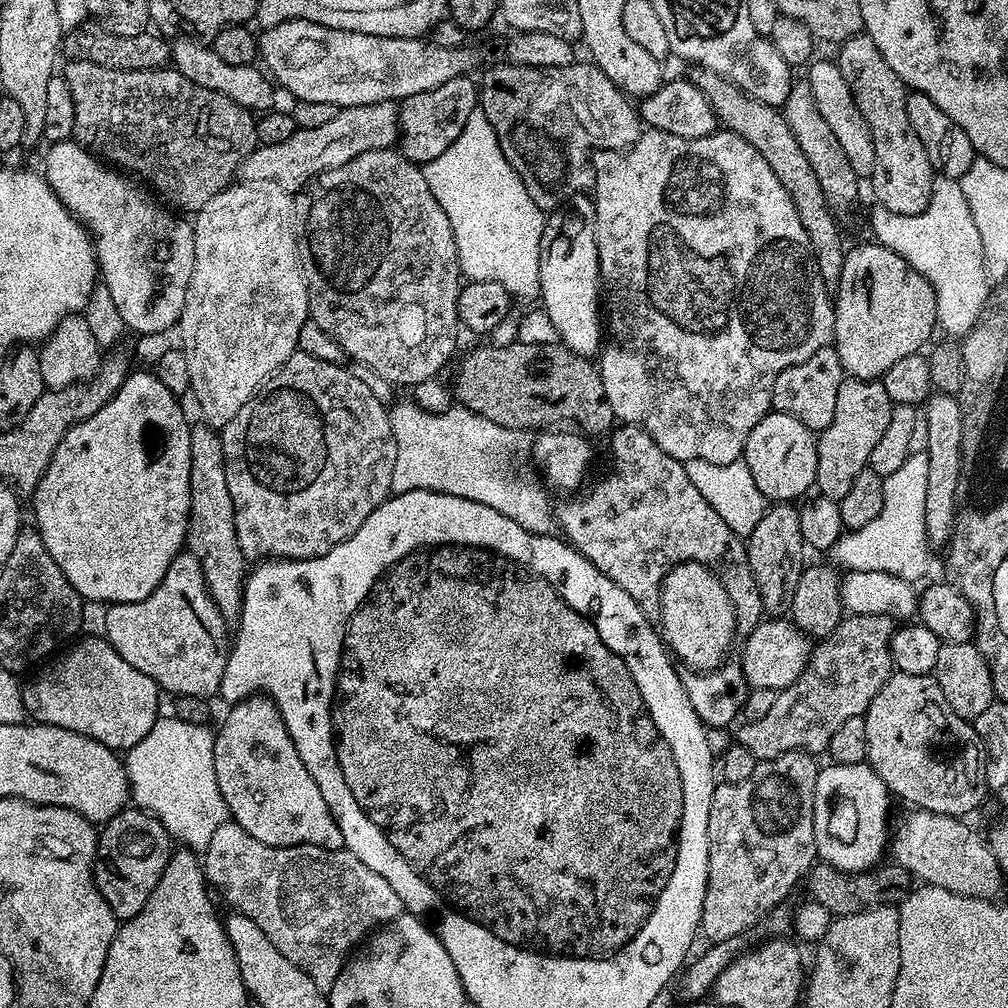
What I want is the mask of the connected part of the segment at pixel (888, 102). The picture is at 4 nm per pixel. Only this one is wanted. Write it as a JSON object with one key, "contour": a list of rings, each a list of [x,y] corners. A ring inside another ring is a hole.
{"contour":[[[867,34],[851,36],[839,48],[840,53],[834,56],[835,62],[842,70],[842,78],[846,78],[846,86],[850,86],[850,94],[854,94],[854,102],[862,118],[866,118],[866,126],[870,126],[874,138],[874,174],[870,184],[876,195],[875,203],[894,214],[922,214],[922,210],[930,206],[934,173],[922,142],[918,142],[918,134],[914,134],[914,126],[910,126],[910,114],[906,114],[910,89],[898,74],[894,74],[874,38]]]}

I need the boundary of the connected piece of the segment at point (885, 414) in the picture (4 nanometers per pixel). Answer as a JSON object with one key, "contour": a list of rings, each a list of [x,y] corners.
{"contour":[[[845,378],[842,386],[838,386],[834,419],[824,432],[819,433],[816,442],[818,474],[814,488],[819,495],[837,502],[846,498],[854,478],[858,478],[858,474],[868,467],[870,454],[890,423],[893,407],[890,394],[886,394],[886,386],[880,380]]]}

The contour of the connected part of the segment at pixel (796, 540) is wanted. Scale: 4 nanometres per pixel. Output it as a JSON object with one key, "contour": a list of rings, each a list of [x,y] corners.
{"contour":[[[769,503],[762,518],[758,518],[758,526],[754,526],[752,533],[746,538],[750,574],[754,574],[758,594],[762,594],[764,611],[772,618],[784,618],[791,613],[794,589],[797,588],[798,578],[806,567],[806,559],[804,560],[806,545],[799,514],[800,508],[795,503]]]}

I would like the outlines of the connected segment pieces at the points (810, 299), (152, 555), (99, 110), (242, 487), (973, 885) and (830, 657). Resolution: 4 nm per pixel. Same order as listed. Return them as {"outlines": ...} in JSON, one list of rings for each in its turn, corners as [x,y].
{"outlines":[[[[648,128],[641,131],[638,142],[634,142],[629,148],[615,152],[609,148],[602,148],[593,151],[590,157],[590,168],[594,173],[594,203],[596,206],[596,241],[598,242],[598,262],[600,263],[600,283],[606,293],[606,343],[598,356],[598,367],[602,378],[602,390],[606,390],[606,402],[610,402],[610,410],[617,421],[625,424],[637,424],[642,426],[670,454],[675,460],[687,462],[689,460],[701,460],[702,462],[714,462],[715,464],[725,464],[741,459],[744,455],[746,438],[750,438],[750,430],[762,422],[762,418],[772,411],[772,387],[778,374],[790,366],[798,366],[798,362],[806,362],[810,354],[815,354],[817,350],[829,347],[833,343],[836,331],[836,314],[834,311],[834,300],[823,284],[822,274],[819,273],[819,264],[815,260],[814,250],[811,248],[810,237],[806,232],[802,221],[795,209],[794,202],[785,186],[778,180],[774,171],[770,168],[770,162],[755,149],[745,138],[734,132],[727,130],[717,130],[702,138],[678,138],[678,134],[663,132],[657,128]]],[[[133,371],[124,381],[122,386],[102,410],[90,414],[90,418],[71,424],[58,442],[58,450],[54,450],[54,458],[50,458],[50,466],[42,474],[35,492],[31,493],[32,512],[36,515],[35,531],[40,533],[46,550],[50,550],[50,558],[58,562],[62,574],[78,590],[78,594],[85,601],[97,600],[101,606],[110,604],[125,604],[126,602],[142,602],[142,598],[149,596],[170,570],[170,562],[180,555],[188,539],[188,515],[190,514],[190,420],[184,417],[184,408],[181,401],[162,382],[158,382],[155,371]]],[[[74,59],[66,64],[62,75],[66,86],[70,86],[70,98],[74,98],[72,134],[76,143],[97,160],[143,182],[157,197],[165,196],[160,198],[181,213],[199,212],[214,194],[229,187],[234,180],[232,172],[233,176],[239,173],[244,159],[258,146],[257,117],[249,109],[238,106],[226,94],[218,94],[218,90],[206,90],[206,86],[190,82],[177,68],[112,69]]],[[[299,350],[293,352],[275,376],[267,380],[255,396],[248,399],[246,406],[242,406],[242,410],[238,410],[234,418],[230,418],[228,425],[220,432],[220,441],[226,466],[226,487],[234,502],[234,530],[238,534],[238,546],[242,546],[242,554],[248,562],[263,562],[269,558],[309,560],[315,556],[324,556],[334,546],[353,536],[358,526],[362,526],[362,522],[366,522],[366,518],[370,518],[370,514],[374,514],[377,506],[387,500],[391,493],[396,446],[389,409],[374,394],[374,390],[368,389],[366,382],[354,378],[352,371],[344,364],[322,362],[322,358],[314,358]]],[[[908,810],[890,836],[890,856],[917,881],[942,892],[973,896],[976,900],[999,901],[1006,878],[987,839],[968,825],[967,819],[946,814]]],[[[848,614],[840,621],[840,625],[830,635],[823,637],[813,647],[812,655],[808,658],[808,665],[802,674],[790,686],[781,688],[774,698],[774,707],[762,718],[741,723],[738,742],[754,754],[757,762],[773,760],[787,752],[806,752],[809,754],[822,754],[828,752],[828,744],[835,733],[850,718],[858,718],[868,711],[870,702],[882,686],[892,677],[892,655],[890,642],[894,631],[894,620],[890,616],[878,614]]]]}

